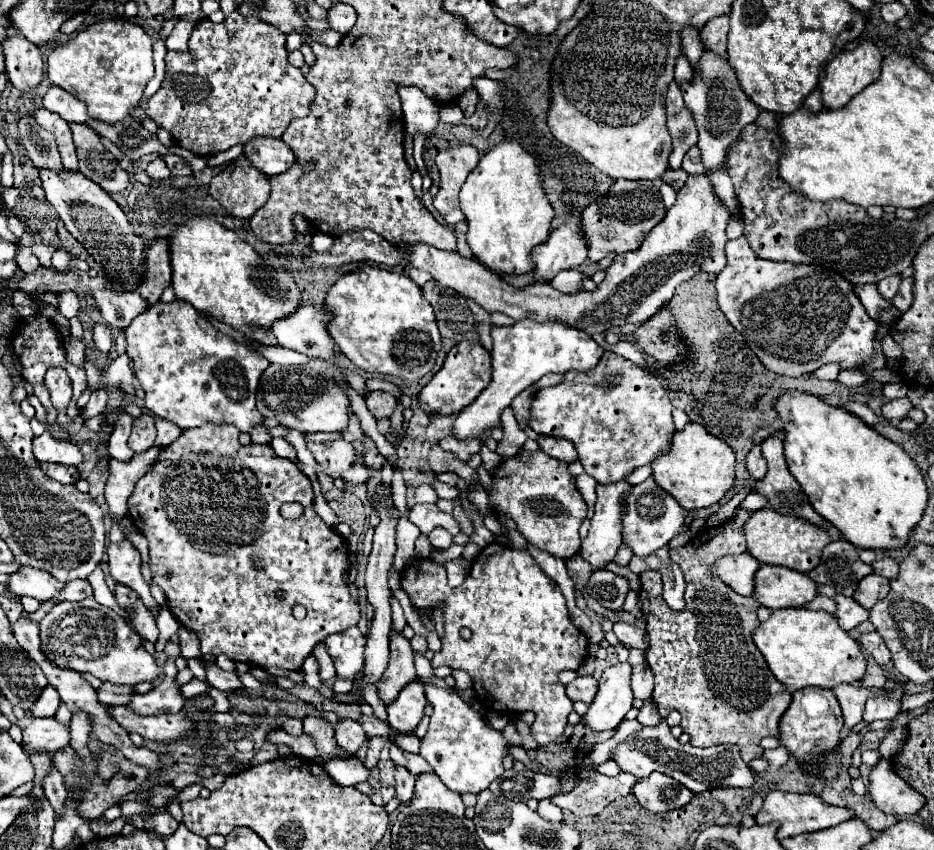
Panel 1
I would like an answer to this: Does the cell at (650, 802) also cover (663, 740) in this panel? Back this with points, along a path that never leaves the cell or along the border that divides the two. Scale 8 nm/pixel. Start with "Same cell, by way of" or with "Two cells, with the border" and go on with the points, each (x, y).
Two cells, with the border (637, 780), (648, 777), (652, 772), (661, 772), (671, 776), (695, 794)

